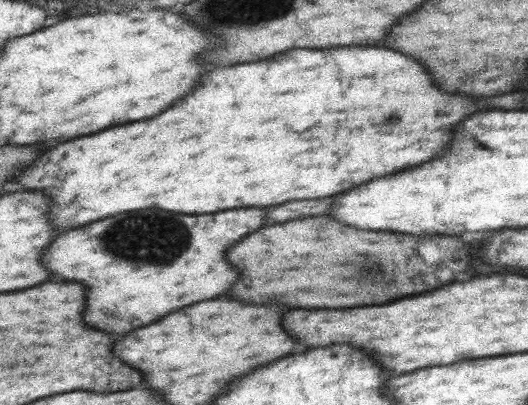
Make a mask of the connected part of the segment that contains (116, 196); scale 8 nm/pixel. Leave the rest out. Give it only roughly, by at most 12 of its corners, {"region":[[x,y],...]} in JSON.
{"region":[[378,47],[214,69],[44,153],[60,229],[322,199],[480,111]]}

